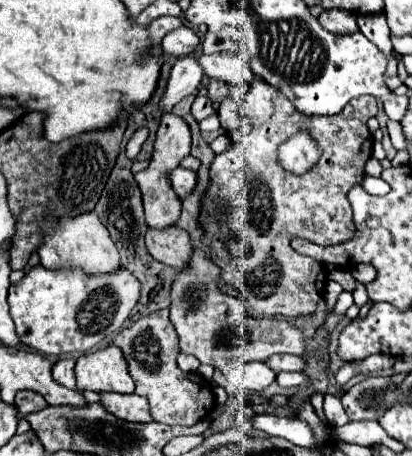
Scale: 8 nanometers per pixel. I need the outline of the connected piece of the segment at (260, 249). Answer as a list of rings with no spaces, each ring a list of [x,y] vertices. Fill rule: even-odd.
[[[255,75],[245,95],[243,115],[247,121],[251,121],[251,135],[239,145],[215,155],[211,163],[211,187],[203,197],[199,217],[205,229],[205,251],[221,267],[221,279],[233,285],[259,315],[299,317],[313,313],[317,301],[323,297],[327,281],[325,269],[319,261],[307,259],[293,251],[289,243],[293,237],[313,239],[313,243],[321,245],[335,245],[341,243],[341,239],[351,239],[351,205],[347,203],[347,191],[351,185],[361,183],[365,175],[365,161],[373,153],[373,137],[367,129],[367,119],[377,115],[377,99],[373,95],[351,99],[351,103],[347,103],[339,115],[303,115],[293,107],[291,99]],[[299,127],[307,127],[323,147],[323,159],[319,159],[319,167],[315,167],[311,175],[303,175],[303,179],[287,175],[279,163],[275,163],[275,147],[299,131]]]

